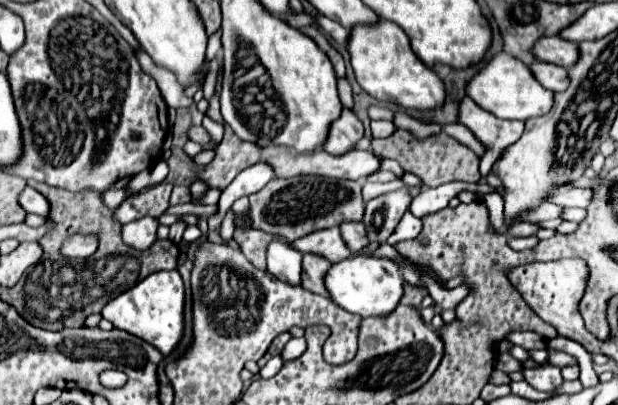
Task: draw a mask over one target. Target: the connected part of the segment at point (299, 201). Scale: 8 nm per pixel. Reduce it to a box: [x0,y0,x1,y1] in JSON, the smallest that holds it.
[246,175,364,243]

